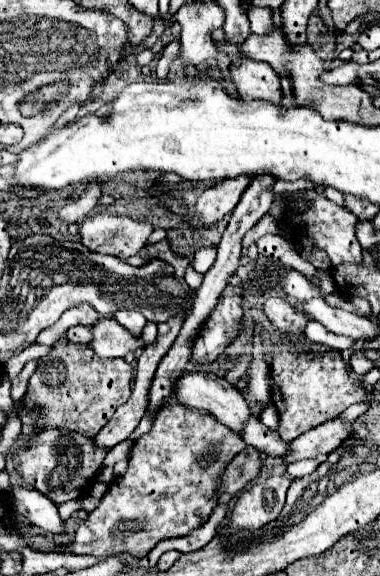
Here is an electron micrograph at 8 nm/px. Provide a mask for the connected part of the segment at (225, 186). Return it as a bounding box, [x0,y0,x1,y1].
[195,176,249,224]

